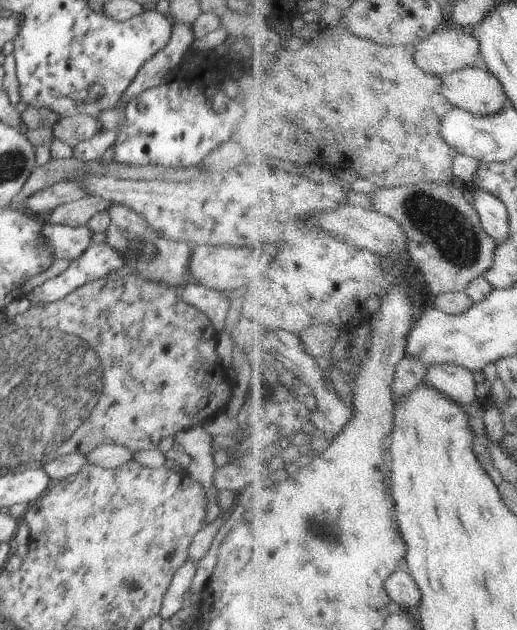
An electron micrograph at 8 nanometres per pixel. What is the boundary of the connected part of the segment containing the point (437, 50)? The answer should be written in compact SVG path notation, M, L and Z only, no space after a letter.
M446 24L416 48L416 64L436 77L474 67L481 56L481 41L459 27Z

